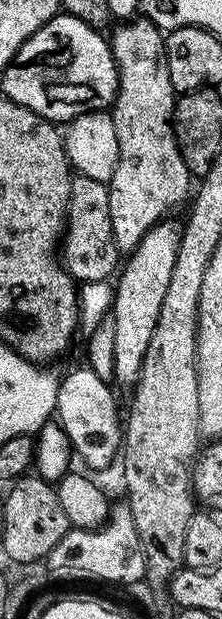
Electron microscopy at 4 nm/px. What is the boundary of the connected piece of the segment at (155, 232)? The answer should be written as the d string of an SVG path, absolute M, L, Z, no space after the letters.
M159 222L146 232L146 236L141 240L129 255L130 260L121 269L120 275L117 277L118 284L114 288L114 298L112 301L112 319L115 328L115 352L114 352L114 377L115 381L119 381L127 386L133 386L138 382L138 375L142 369L144 362L144 354L148 350L148 342L152 342L152 330L156 330L156 322L160 314L160 306L164 302L164 294L168 294L168 282L172 278L172 266L176 262L176 250L180 246L180 238L182 237L179 225L171 222Z

